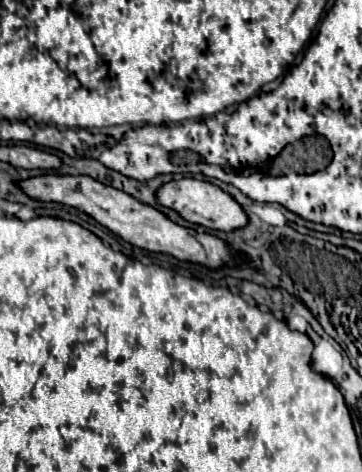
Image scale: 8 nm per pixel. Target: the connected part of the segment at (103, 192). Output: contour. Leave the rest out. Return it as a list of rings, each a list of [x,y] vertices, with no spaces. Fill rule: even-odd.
[[[44,174],[44,176],[32,176],[32,178],[26,178],[26,180],[20,180],[18,186],[32,200],[38,200],[38,202],[58,202],[58,204],[72,206],[72,208],[92,216],[96,222],[106,226],[110,232],[118,234],[122,240],[126,240],[126,242],[130,242],[130,244],[134,244],[138,248],[144,248],[144,250],[150,250],[150,252],[172,254],[178,260],[204,264],[208,268],[220,268],[224,264],[232,264],[234,262],[232,260],[234,254],[230,254],[230,248],[220,238],[216,238],[212,234],[200,234],[200,232],[196,232],[192,228],[178,226],[178,224],[170,222],[156,208],[138,202],[136,198],[128,196],[122,190],[116,190],[112,186],[106,186],[106,184],[100,184],[98,180],[94,180],[90,176]]]

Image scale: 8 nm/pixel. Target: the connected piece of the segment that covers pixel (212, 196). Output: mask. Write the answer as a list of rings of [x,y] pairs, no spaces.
[[[194,178],[170,180],[170,182],[162,184],[156,190],[156,202],[164,208],[178,212],[190,224],[200,224],[200,226],[206,226],[208,230],[230,232],[230,230],[236,230],[236,228],[242,228],[248,224],[248,218],[246,218],[242,206],[230,194],[222,192],[218,186],[214,186],[210,182],[200,182]]]

